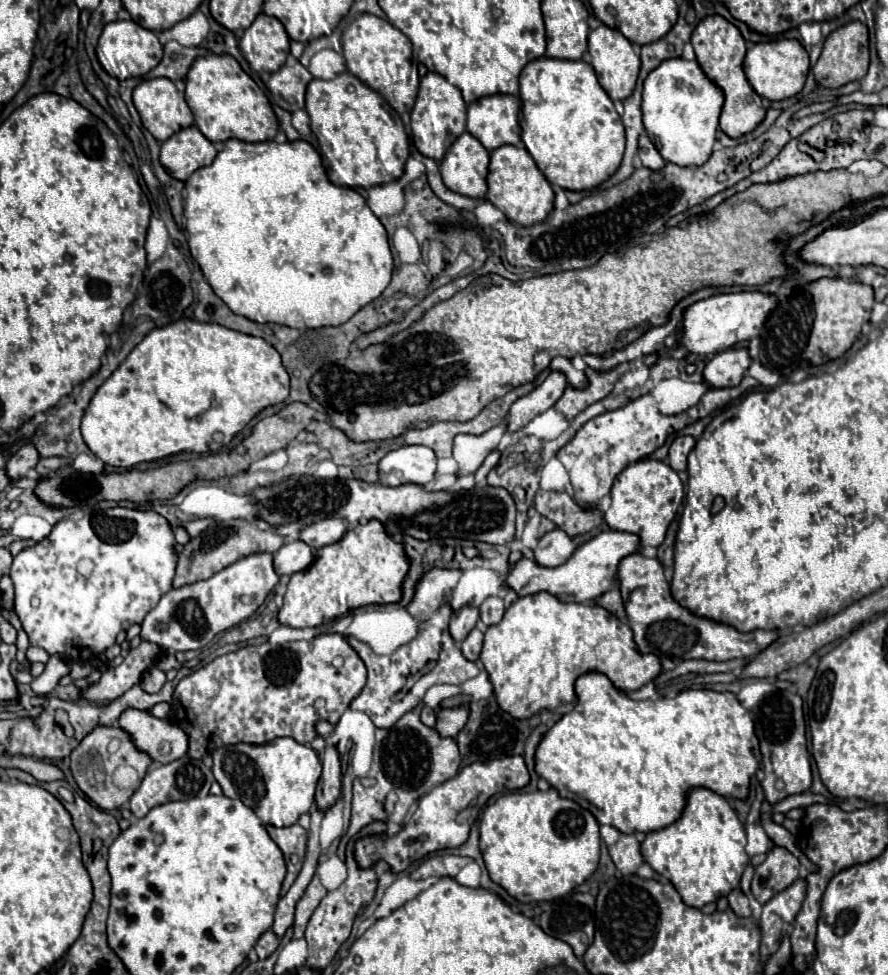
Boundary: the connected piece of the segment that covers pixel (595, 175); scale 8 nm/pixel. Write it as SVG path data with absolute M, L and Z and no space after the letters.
M543 56L523 68L519 84L523 102L521 140L551 184L583 192L597 188L617 172L625 152L625 128L591 64Z

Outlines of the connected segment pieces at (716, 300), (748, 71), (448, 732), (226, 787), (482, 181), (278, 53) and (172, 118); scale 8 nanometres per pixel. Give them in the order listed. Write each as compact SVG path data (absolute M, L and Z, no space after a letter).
M733 292L733 294L717 294L693 304L683 322L683 332L679 340L683 340L683 348L691 354L699 356L713 356L727 348L733 348L739 342L747 342L761 334L767 318L771 316L773 308L777 308L777 296L765 292Z
M777 40L777 42L765 42L765 44L755 44L747 56L745 56L745 76L753 90L771 102L791 98L799 94L805 86L807 74L809 74L809 54L797 40Z
M465 708L439 710L439 712L437 712L437 724L435 724L435 730L439 732L439 736L455 738L457 732L459 732L459 730L465 726L465 722L467 722L465 714L469 716L469 712L465 712Z
M277 738L269 744L253 746L253 744L235 744L235 746L223 746L213 752L213 776L221 784L223 794L227 798L239 798L245 806L249 806L263 826L275 826L285 828L293 826L301 814L309 812L313 806L315 786L321 778L321 762L317 752L311 746L303 746L295 742L293 738Z
M469 132L461 134L439 164L443 182L449 190L483 200L487 194L489 152Z
M261 12L245 30L239 48L255 72L275 72L287 60L289 36L277 18Z
M169 78L141 82L133 90L133 104L141 116L143 126L159 142L167 140L181 128L193 126L193 112L189 110L185 96Z

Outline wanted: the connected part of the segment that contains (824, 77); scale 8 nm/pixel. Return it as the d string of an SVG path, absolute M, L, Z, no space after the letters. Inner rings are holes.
M851 22L851 24L841 26L839 30L835 30L827 36L823 52L817 60L817 64L813 66L813 76L815 76L819 86L835 90L843 84L861 80L867 74L867 68L869 68L869 32L867 32L867 26L861 22Z

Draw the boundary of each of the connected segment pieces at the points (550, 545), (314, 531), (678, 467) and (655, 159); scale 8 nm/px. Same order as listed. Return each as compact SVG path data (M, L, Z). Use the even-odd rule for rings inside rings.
M555 528L553 532L547 532L537 548L533 550L535 552L535 560L537 564L545 566L545 568L555 568L555 566L561 566L573 552L575 552L575 540L569 538L563 530Z
M325 518L311 526L305 526L299 532L299 540L309 544L313 550L319 550L327 544L335 544L345 534L347 524L341 518Z
M677 436L669 448L667 462L675 472L687 470L687 456L695 448L695 440L691 436Z
M643 134L639 138L639 158L641 158L643 166L653 172L659 172L661 168L665 168L665 160L661 158L661 154L653 146L653 142L647 138L647 134Z

